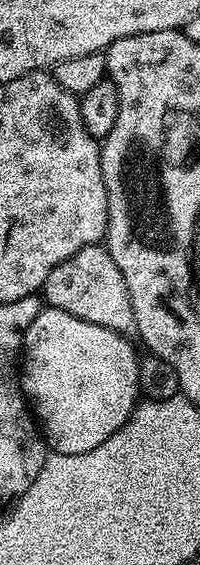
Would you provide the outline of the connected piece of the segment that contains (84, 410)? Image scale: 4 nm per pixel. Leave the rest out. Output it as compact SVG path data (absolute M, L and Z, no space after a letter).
M48 305L42 306L41 312L31 321L31 325L25 331L23 346L19 352L19 378L21 381L21 394L25 396L31 414L44 438L45 446L50 452L59 455L70 455L71 453L87 453L95 449L95 445L103 445L107 437L111 437L119 428L129 421L133 415L133 408L139 402L137 394L143 391L143 380L141 378L141 363L137 359L137 351L128 343L126 336L119 331L113 331L103 325L95 325L91 321L83 321L71 313L67 313L58 307Z

